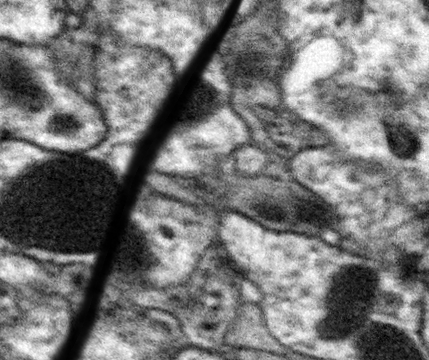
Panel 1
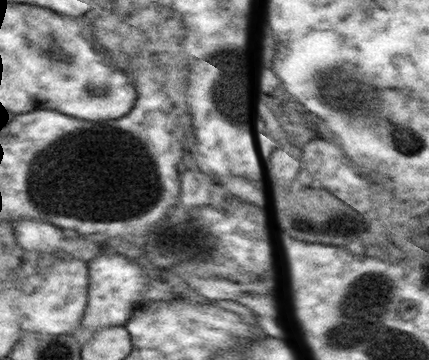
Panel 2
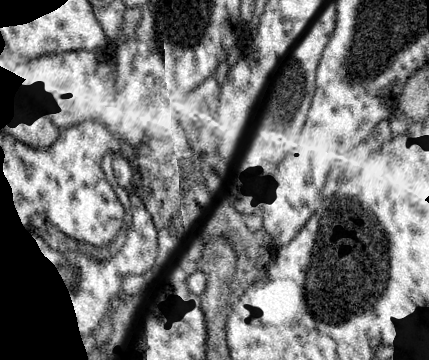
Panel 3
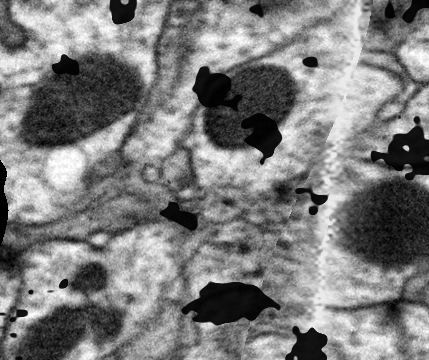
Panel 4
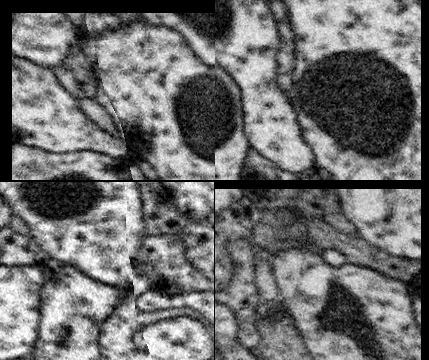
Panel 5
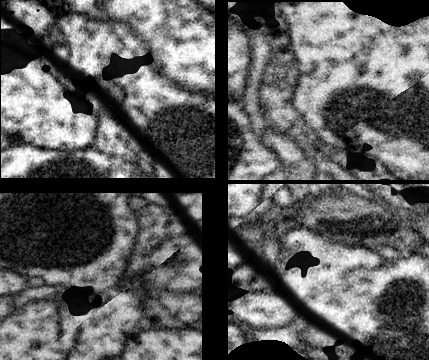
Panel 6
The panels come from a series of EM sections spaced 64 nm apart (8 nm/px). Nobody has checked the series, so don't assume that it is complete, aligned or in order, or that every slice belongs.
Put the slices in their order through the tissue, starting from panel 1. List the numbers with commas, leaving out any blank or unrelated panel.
1, 2, 6, 4, 3, 5

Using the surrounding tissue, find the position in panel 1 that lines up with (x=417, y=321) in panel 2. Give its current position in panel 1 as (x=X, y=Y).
(x=399, y=314)

